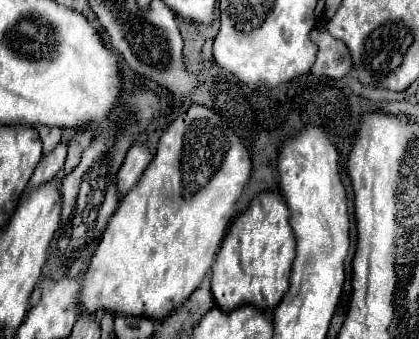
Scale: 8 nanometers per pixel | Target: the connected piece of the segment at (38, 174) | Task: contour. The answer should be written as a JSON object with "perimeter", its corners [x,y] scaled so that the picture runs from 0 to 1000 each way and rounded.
{"perimeter":[[[143,416],[124,451],[115,451],[95,469],[95,481],[72,528],[72,552],[91,552],[110,534],[124,534],[138,516],[138,504],[153,487],[153,469],[158,469],[158,440],[162,440],[162,422]]]}

